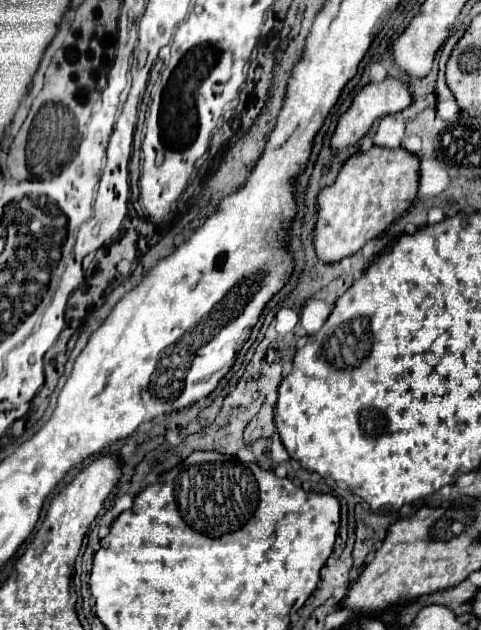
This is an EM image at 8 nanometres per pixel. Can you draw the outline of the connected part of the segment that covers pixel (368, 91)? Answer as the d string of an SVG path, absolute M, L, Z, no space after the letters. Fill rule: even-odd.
M387 77L387 79L381 81L381 83L369 83L369 85L365 85L365 87L353 97L351 107L339 117L337 129L335 129L333 137L331 137L331 149L333 149L335 153L339 153L339 151L343 151L345 147L355 145L355 143L371 129L371 125L373 125L377 119L381 119L381 117L385 117L385 115L391 115L391 113L397 113L397 111L403 111L407 105L411 105L411 93L407 91L407 85L405 85L401 79L389 79L389 77Z

